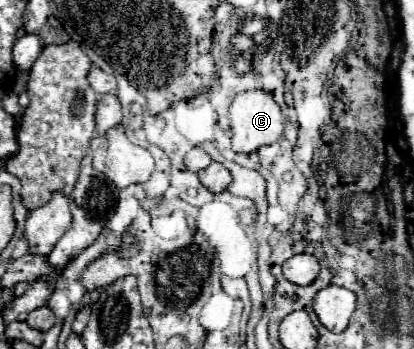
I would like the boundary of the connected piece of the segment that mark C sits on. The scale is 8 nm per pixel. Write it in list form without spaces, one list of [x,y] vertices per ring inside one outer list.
[[[266,90],[240,92],[230,106],[230,128],[232,128],[232,150],[234,152],[256,152],[264,144],[272,144],[282,136],[284,116],[272,94]]]

